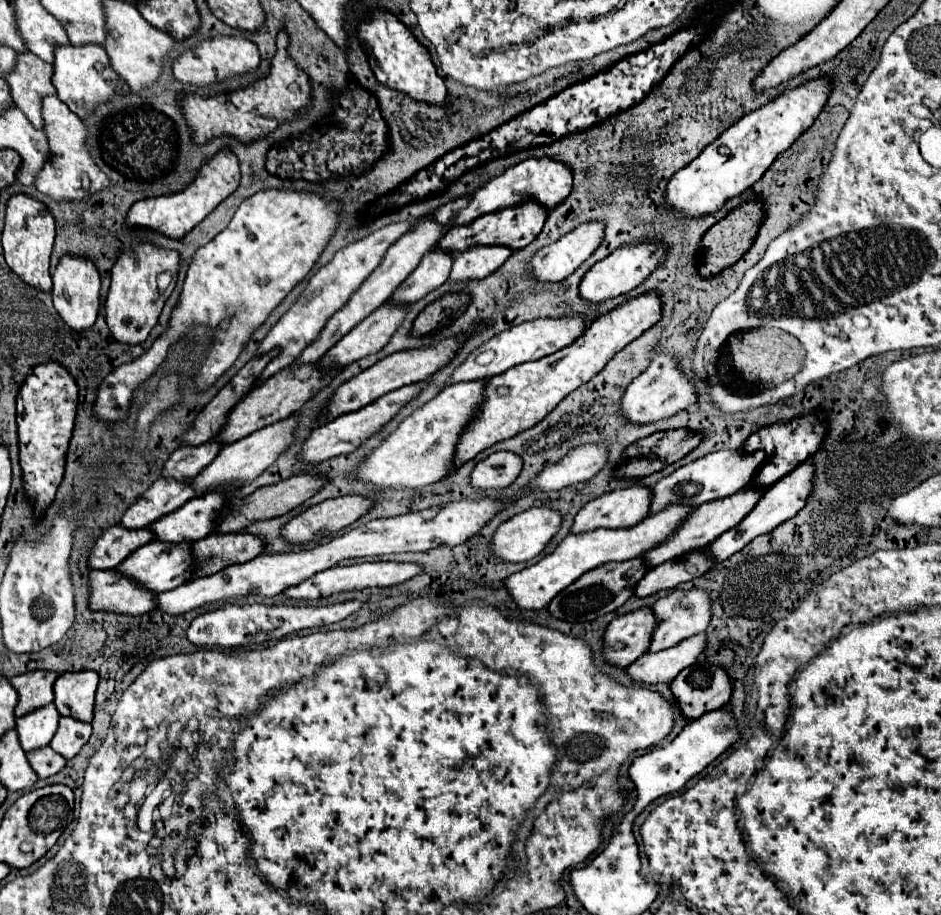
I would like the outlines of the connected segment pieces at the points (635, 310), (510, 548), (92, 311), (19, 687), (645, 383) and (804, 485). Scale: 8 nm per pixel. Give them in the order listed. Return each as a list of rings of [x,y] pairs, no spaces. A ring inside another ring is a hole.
[[[648,291],[642,293],[630,301],[624,301],[616,309],[612,309],[606,315],[600,315],[584,335],[580,335],[572,345],[544,357],[536,359],[532,363],[516,365],[514,369],[508,369],[502,375],[496,375],[486,385],[486,399],[480,407],[480,413],[476,419],[466,427],[462,433],[458,445],[456,445],[456,467],[454,471],[474,459],[480,451],[486,447],[510,439],[520,431],[526,431],[540,423],[568,393],[584,385],[588,379],[592,379],[596,373],[604,369],[604,365],[630,341],[640,337],[646,329],[656,325],[662,317],[662,301],[660,293]]]
[[[532,507],[524,513],[514,515],[512,519],[508,519],[498,527],[492,539],[492,551],[498,559],[512,561],[512,563],[534,559],[548,545],[548,541],[558,533],[560,525],[562,525],[562,515],[558,511],[548,507]]]
[[[66,253],[60,257],[60,263],[58,263],[52,279],[54,279],[54,287],[52,287],[54,307],[60,313],[60,317],[64,317],[68,327],[80,331],[80,329],[94,325],[98,307],[100,307],[100,285],[102,285],[96,265],[88,257]]]
[[[28,671],[22,675],[16,675],[10,679],[14,689],[18,691],[18,705],[16,705],[16,717],[22,717],[34,709],[40,709],[54,701],[52,685],[56,681],[58,673],[54,671]]]
[[[660,353],[654,357],[650,367],[628,385],[622,397],[622,415],[632,423],[654,423],[676,415],[678,411],[696,403],[696,399],[698,395],[694,383],[682,373],[678,359],[670,353]]]
[[[812,459],[800,463],[794,471],[790,471],[786,477],[782,477],[780,481],[776,481],[772,485],[772,489],[768,487],[762,495],[762,499],[758,501],[758,505],[742,519],[740,525],[736,525],[734,529],[730,529],[728,533],[724,533],[720,539],[716,539],[712,545],[710,545],[710,551],[714,555],[716,561],[724,561],[728,559],[730,555],[738,553],[740,549],[744,549],[752,539],[756,539],[758,535],[764,535],[764,533],[770,533],[772,529],[776,529],[780,523],[788,521],[790,517],[794,517],[808,501],[808,497],[812,495],[812,479],[814,479],[814,463]]]

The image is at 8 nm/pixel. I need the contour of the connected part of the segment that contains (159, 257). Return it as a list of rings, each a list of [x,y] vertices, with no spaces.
[[[140,243],[126,251],[122,251],[112,267],[112,285],[110,293],[106,297],[106,321],[112,331],[112,337],[120,343],[138,345],[142,343],[150,329],[156,325],[160,311],[164,307],[164,301],[170,297],[174,289],[174,281],[166,291],[160,291],[156,285],[158,273],[170,269],[172,275],[178,275],[180,267],[180,253],[172,249],[162,249],[152,243]]]

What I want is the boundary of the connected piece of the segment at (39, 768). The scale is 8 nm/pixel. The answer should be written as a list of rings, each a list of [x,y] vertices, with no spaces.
[[[50,747],[32,749],[26,755],[28,755],[28,761],[30,761],[32,769],[38,773],[40,779],[56,775],[66,765],[66,759],[62,755],[58,755],[56,751],[52,751]]]

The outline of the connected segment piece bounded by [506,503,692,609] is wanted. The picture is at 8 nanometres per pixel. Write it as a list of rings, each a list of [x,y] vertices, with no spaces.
[[[672,503],[666,509],[662,509],[654,515],[648,515],[644,521],[640,521],[636,527],[630,527],[630,529],[594,529],[588,533],[570,533],[554,549],[554,553],[546,555],[538,563],[508,577],[506,587],[512,593],[512,599],[518,603],[518,607],[542,609],[562,589],[572,585],[582,573],[586,573],[602,563],[608,563],[608,561],[626,561],[626,559],[640,557],[642,553],[646,553],[654,545],[662,545],[664,541],[668,541],[668,537],[672,537],[672,533],[676,533],[678,525],[684,521],[684,517],[688,517],[690,511],[692,511],[690,505]]]

